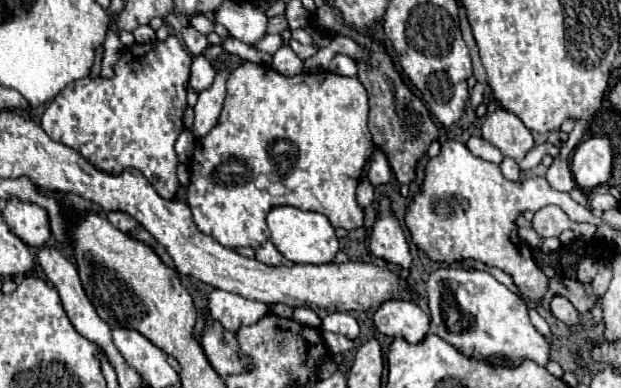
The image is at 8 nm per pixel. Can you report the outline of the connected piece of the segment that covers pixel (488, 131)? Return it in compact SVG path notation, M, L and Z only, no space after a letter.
M497 109L483 119L483 139L497 147L505 157L513 157L517 163L533 149L535 141L523 121L511 113Z

